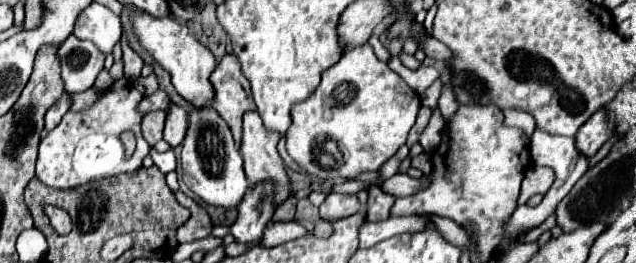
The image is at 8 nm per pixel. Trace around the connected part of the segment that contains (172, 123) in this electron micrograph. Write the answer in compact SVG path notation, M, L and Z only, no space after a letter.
M172 103L170 107L170 115L166 119L166 127L164 127L164 141L168 141L174 147L178 147L182 141L184 141L184 135L186 135L186 129L188 129L188 117L186 117L186 111L178 105Z

